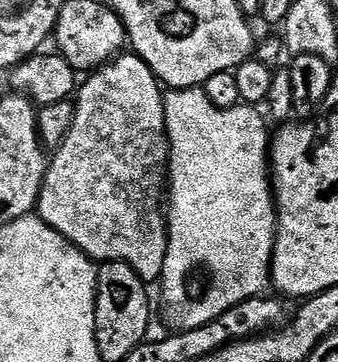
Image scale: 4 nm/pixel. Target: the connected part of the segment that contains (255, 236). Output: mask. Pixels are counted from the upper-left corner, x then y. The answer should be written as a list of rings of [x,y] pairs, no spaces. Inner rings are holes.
[[[202,87],[172,88],[164,95],[165,126],[167,127],[167,141],[171,143],[171,159],[169,161],[169,235],[167,238],[167,253],[165,266],[161,277],[163,284],[163,304],[167,309],[163,316],[167,319],[168,329],[188,332],[194,328],[205,326],[209,322],[218,320],[225,310],[237,306],[254,296],[263,296],[266,288],[272,283],[271,259],[275,253],[275,232],[279,229],[279,217],[275,207],[275,194],[273,191],[273,177],[269,167],[269,149],[272,137],[267,136],[267,124],[259,113],[258,107],[250,104],[239,103],[232,108],[222,108],[209,100],[209,94],[203,92]],[[196,284],[203,293],[198,296],[189,289]]]

